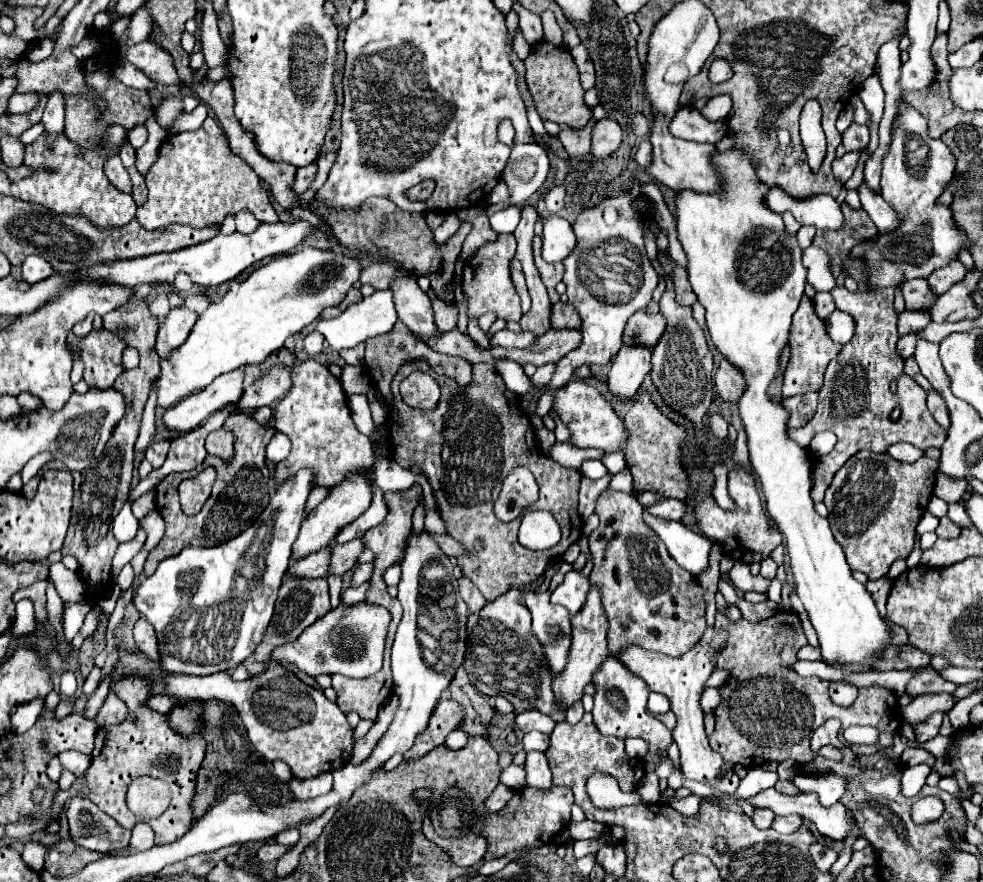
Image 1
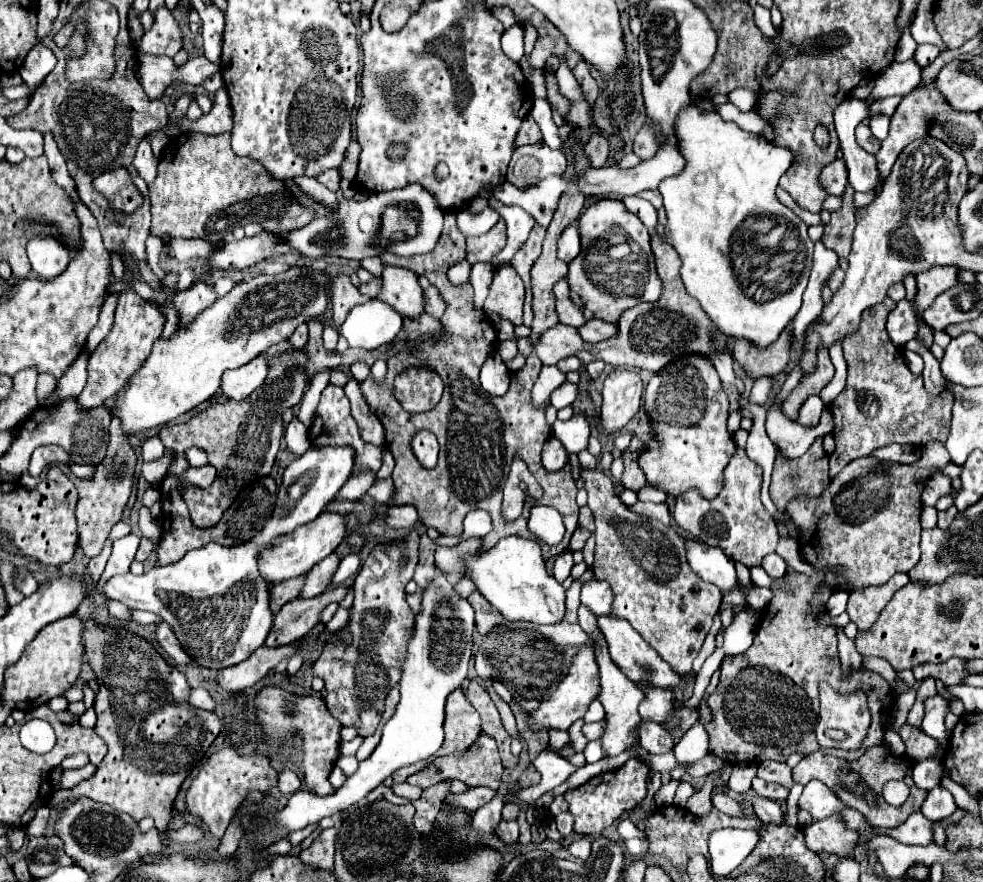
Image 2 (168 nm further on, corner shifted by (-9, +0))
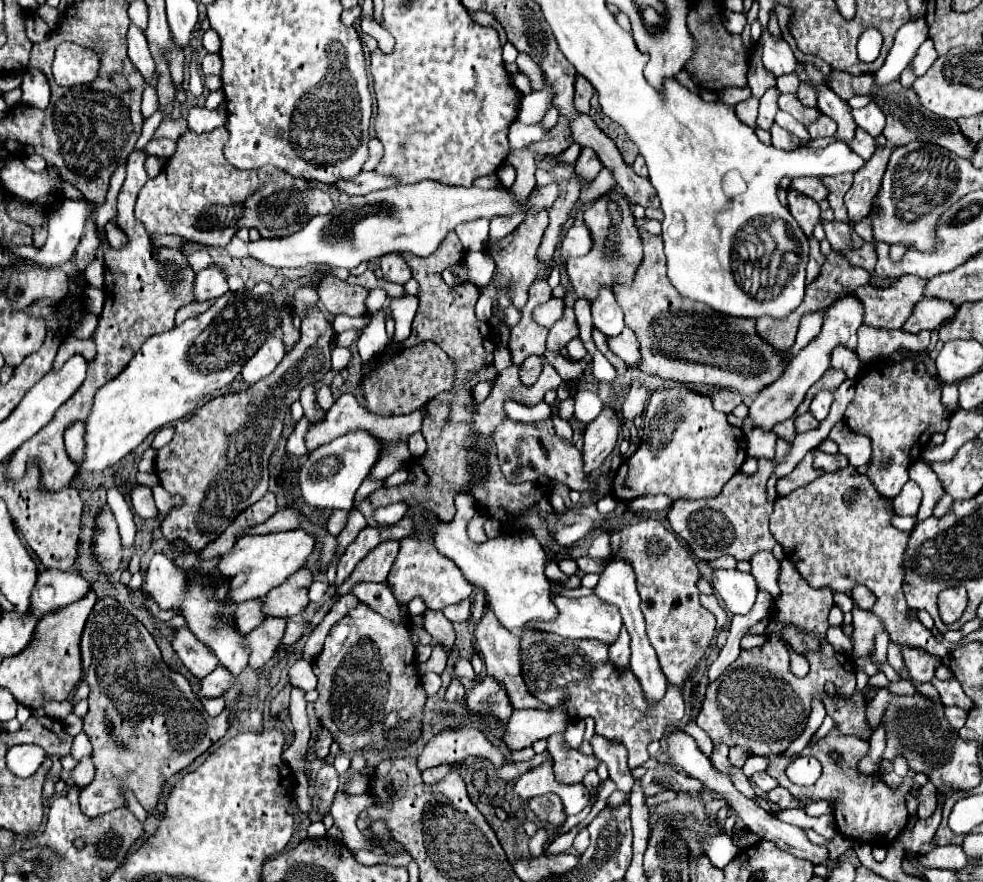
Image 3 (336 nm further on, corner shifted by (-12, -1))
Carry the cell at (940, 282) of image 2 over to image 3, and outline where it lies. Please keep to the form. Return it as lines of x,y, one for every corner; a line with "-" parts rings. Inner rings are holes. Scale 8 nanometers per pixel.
914,275
900,277
890,289
862,285
854,291
864,303
864,323
884,329
902,329
914,305
924,297
926,281

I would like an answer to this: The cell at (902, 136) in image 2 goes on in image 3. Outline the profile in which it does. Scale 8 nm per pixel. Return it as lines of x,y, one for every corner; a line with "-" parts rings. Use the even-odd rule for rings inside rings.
890,143
878,147
878,151
870,157
870,161
866,161
866,165
854,175
854,185
844,195
844,203
848,207
850,221
862,221
870,213
872,199
880,189
882,175
886,171
890,153
894,149
896,149
896,145
890,145

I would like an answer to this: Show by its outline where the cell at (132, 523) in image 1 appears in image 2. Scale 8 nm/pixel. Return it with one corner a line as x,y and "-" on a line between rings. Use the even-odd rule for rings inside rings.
127,534
121,540
117,540
113,544
113,554
107,560
103,578
111,578
115,574
127,574
133,558
135,558
137,546
139,546
139,538
135,534

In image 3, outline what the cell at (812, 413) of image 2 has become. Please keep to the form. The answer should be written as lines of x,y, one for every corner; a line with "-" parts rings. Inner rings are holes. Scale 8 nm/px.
804,413
804,415
796,417
796,431
798,433
804,433
804,431
810,431
816,427
818,427
818,419
812,413

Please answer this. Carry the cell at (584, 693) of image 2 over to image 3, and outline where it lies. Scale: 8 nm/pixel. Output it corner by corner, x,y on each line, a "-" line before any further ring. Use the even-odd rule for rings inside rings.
566,693
562,701
550,709
516,709
504,733
504,743
508,749
524,749
538,739
548,739
554,733
564,733
572,721
566,707
568,699
570,695

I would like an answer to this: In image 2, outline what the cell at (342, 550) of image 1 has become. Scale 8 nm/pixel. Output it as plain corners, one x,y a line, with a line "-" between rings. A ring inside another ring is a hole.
331,554
325,560
321,560
319,564
315,564
305,576
305,584
303,584
301,592
299,592
299,598
319,596
329,586
329,580
335,574
337,566
339,566
339,556
337,554

